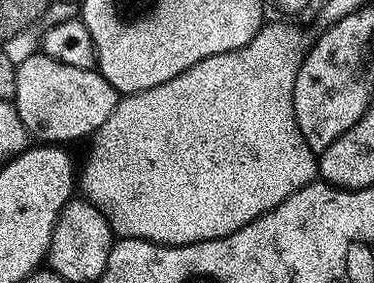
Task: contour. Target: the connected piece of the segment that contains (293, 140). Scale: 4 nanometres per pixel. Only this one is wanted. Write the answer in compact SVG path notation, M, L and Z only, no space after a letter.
M265 22L250 42L242 49L234 49L230 53L218 53L214 57L206 57L190 69L178 73L170 81L162 85L154 85L154 89L139 91L133 95L125 95L119 100L110 113L110 117L91 136L92 148L84 159L84 168L78 171L78 187L84 190L83 198L102 209L111 224L113 232L122 239L145 239L151 243L161 243L167 247L190 245L198 241L214 241L218 237L227 237L242 225L250 225L258 217L262 217L270 209L282 205L286 197L313 182L318 175L317 152L306 145L302 133L298 129L298 121L294 117L294 81L303 59L304 35L296 27L288 23Z

